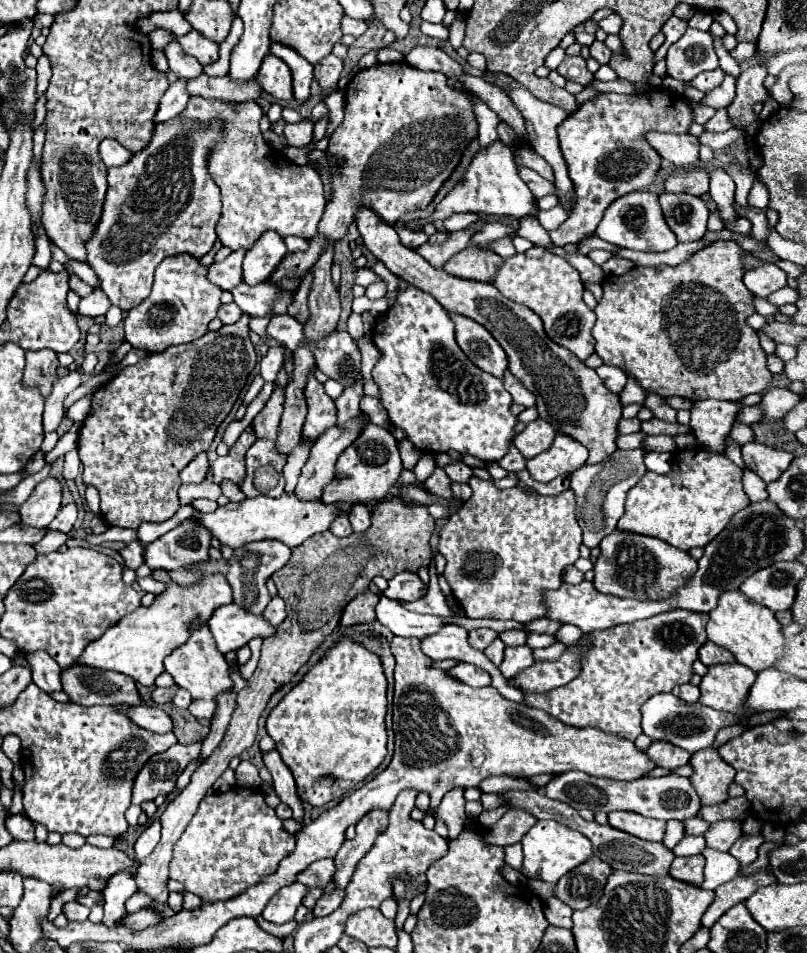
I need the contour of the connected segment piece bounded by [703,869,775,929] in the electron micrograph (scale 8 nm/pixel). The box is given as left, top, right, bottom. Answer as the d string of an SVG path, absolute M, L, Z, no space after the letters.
M771 869L767 873L755 873L751 877L743 877L743 875L737 875L737 879L721 885L715 889L715 899L713 903L709 905L709 909L705 911L703 915L703 927L711 929L713 923L725 913L729 911L733 905L737 903L743 903L749 895L753 895L759 887L763 885L771 885L775 883L775 877L771 873Z

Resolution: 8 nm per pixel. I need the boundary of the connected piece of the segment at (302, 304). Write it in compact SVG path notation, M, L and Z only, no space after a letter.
M309 273L309 279L305 279L305 287L301 287L301 291L295 295L287 315L291 317L297 317L299 323L307 323L305 319L309 319L309 307L307 307L307 295L309 295L309 287L311 287L311 273Z

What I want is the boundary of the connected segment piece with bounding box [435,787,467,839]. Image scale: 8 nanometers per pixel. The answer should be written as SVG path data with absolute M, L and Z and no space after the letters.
M463 788L451 789L443 803L437 809L437 819L443 819L449 827L449 839L457 839L461 833L461 827L467 819L465 815L465 799L463 799Z

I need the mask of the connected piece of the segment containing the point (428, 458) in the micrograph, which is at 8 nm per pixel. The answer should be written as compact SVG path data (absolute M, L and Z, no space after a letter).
M423 453L421 459L419 459L419 463L415 465L413 473L417 475L417 479L427 479L427 477L433 473L435 467L437 467L437 465L435 465L435 457L433 457L431 453Z

